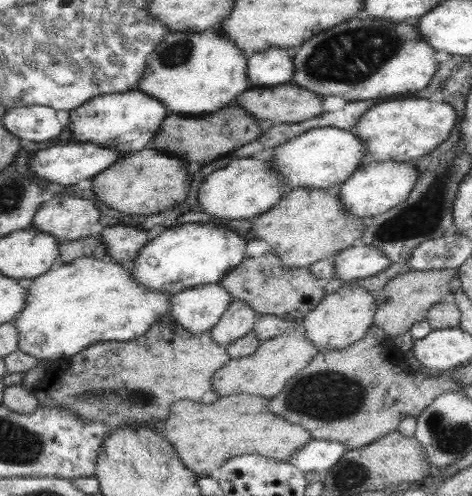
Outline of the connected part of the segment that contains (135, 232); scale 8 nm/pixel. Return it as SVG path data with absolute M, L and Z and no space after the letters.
M131 226L99 227L96 232L99 239L107 245L108 260L130 269L135 266L135 258L147 242L147 231L143 232Z

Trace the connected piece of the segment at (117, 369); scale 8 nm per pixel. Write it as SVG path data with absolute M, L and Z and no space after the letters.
M163 314L163 317L159 318L157 322L154 322L150 328L147 329L145 334L135 338L135 340L125 342L109 341L95 343L94 345L89 345L85 350L75 356L65 358L58 362L52 362L49 368L46 369L44 378L34 384L33 392L40 401L41 406L59 407L63 410L71 410L79 417L85 419L85 421L105 422L111 426L113 430L117 429L117 427L122 427L123 425L144 424L149 422L159 423L167 418L170 413L170 406L176 401L189 400L203 405L209 405L216 402L219 397L214 392L214 372L222 369L222 367L226 365L226 362L230 359L231 358L226 353L226 350L223 347L220 347L218 343L211 338L209 331L205 331L197 335L191 335L191 333L187 333L182 326L174 324L173 319L169 318L168 315Z

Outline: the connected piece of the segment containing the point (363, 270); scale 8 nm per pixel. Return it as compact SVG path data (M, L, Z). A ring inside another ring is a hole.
M363 243L353 244L333 256L335 278L351 282L379 274L390 262L382 250Z

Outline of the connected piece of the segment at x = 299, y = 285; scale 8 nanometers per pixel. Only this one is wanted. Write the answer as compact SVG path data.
M271 251L259 257L244 258L219 281L219 285L231 295L231 300L241 300L255 311L257 316L273 315L285 320L301 320L313 310L324 297L319 280L309 273L307 267L283 269L279 257Z

